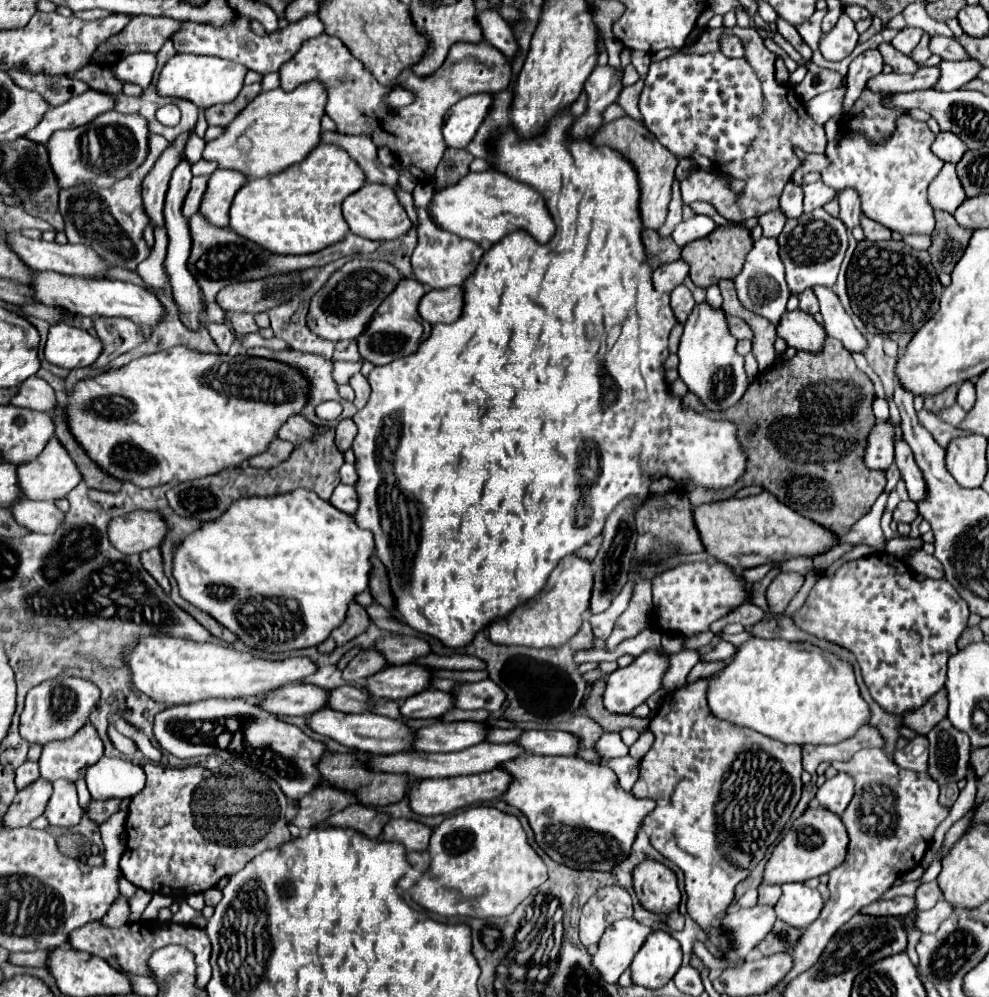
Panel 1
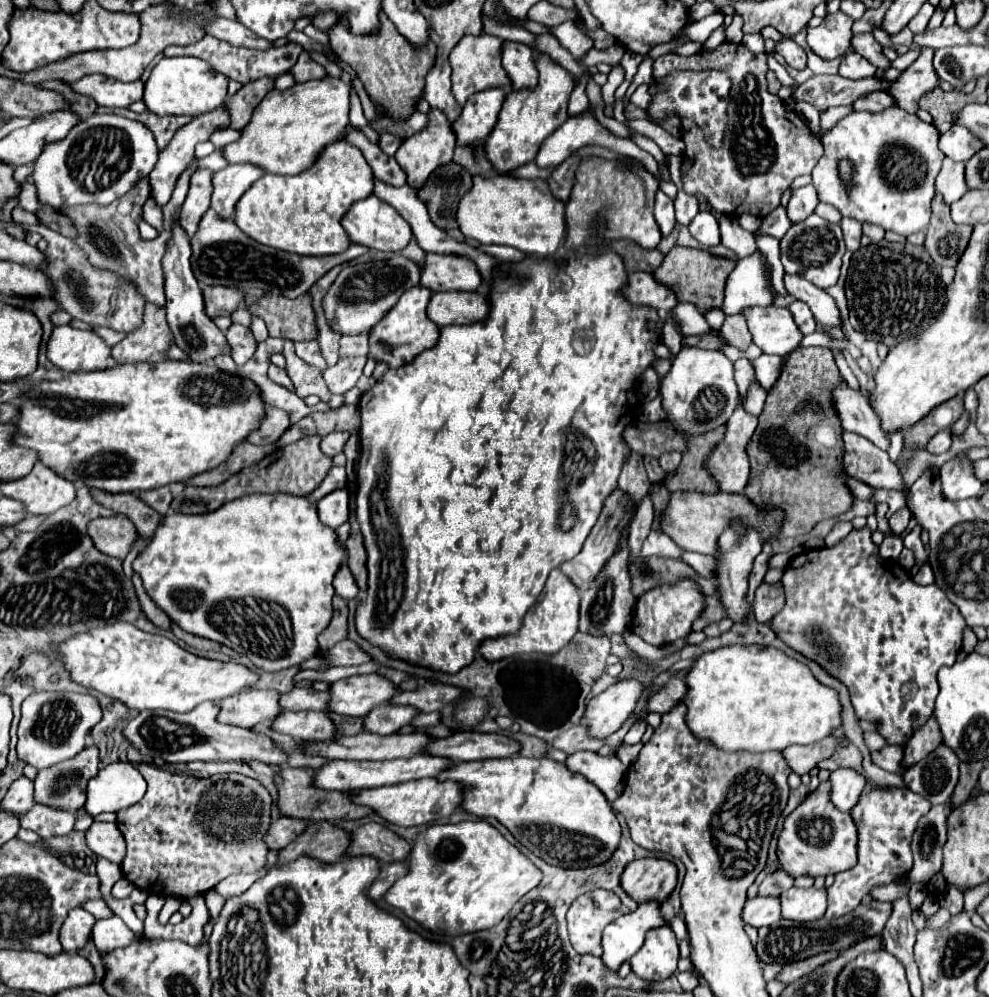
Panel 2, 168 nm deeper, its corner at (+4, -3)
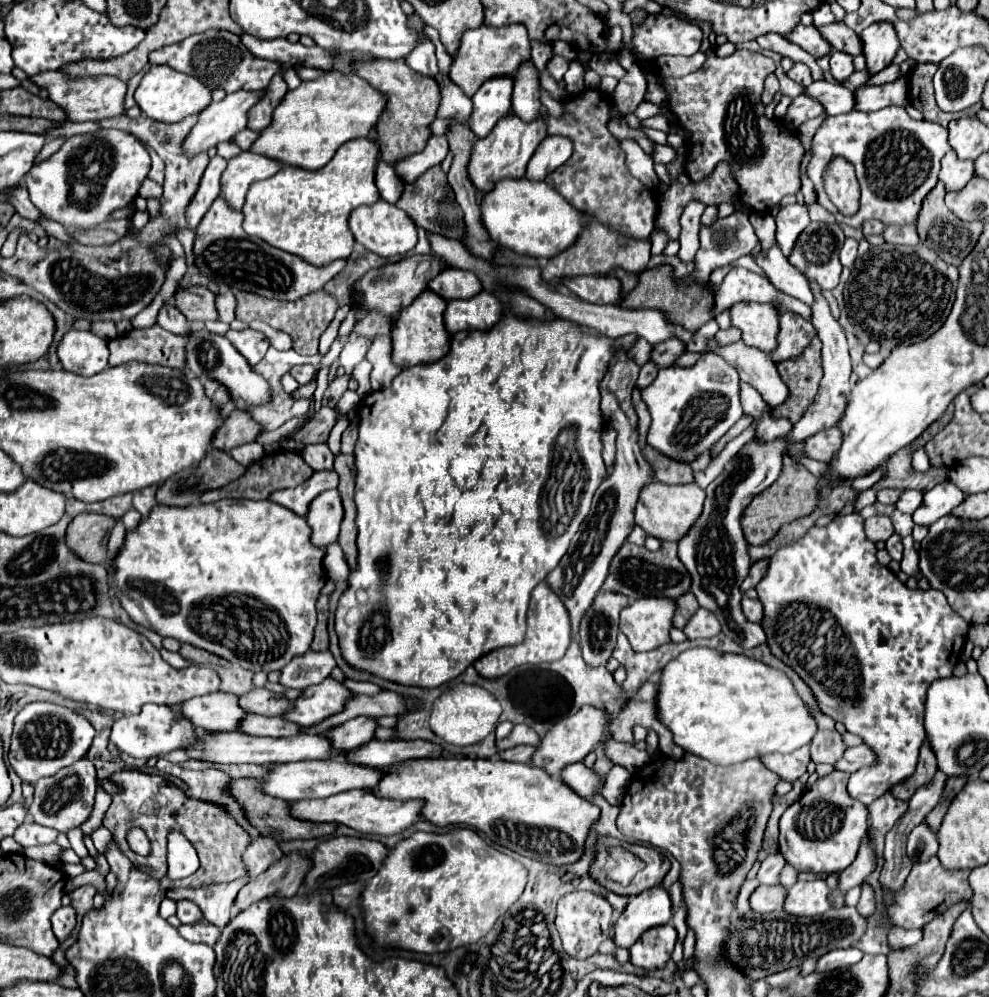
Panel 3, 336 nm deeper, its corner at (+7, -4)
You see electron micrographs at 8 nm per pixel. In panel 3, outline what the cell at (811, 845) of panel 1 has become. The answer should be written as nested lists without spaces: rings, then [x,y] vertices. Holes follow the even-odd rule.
[[[833,770],[829,776],[817,778],[817,782],[807,788],[801,798],[781,816],[779,852],[797,872],[835,874],[845,870],[855,860],[861,840],[869,830],[869,810],[865,804],[849,796],[845,788],[847,780],[849,774],[837,770]]]

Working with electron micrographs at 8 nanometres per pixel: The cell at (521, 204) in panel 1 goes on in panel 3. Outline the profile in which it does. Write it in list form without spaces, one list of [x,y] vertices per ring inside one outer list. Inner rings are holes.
[[[527,178],[497,182],[495,190],[485,194],[481,216],[493,240],[517,254],[529,254],[535,258],[553,258],[561,254],[565,248],[577,242],[579,234],[589,224],[589,216],[581,210],[575,210],[549,184]]]

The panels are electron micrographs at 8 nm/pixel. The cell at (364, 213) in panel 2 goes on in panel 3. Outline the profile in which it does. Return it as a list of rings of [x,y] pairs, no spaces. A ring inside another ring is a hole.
[[[379,200],[373,206],[355,208],[351,212],[349,226],[353,230],[355,240],[361,246],[365,246],[367,250],[371,250],[383,258],[403,256],[409,250],[413,250],[417,244],[417,226],[413,224],[413,220],[409,220],[409,216],[405,216],[405,212],[401,212],[401,208],[397,208],[395,204],[389,204],[385,200]]]

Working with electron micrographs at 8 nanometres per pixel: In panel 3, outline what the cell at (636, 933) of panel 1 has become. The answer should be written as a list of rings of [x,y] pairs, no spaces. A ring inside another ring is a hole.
[[[663,886],[641,892],[635,898],[629,898],[627,908],[615,924],[615,946],[631,948],[637,938],[655,926],[661,926],[673,918],[671,896]]]

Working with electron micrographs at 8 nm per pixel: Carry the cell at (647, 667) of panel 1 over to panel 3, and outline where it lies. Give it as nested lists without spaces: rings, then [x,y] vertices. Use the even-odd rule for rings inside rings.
[[[585,706],[577,714],[567,716],[559,724],[553,724],[553,728],[545,734],[545,738],[539,742],[537,750],[531,756],[531,764],[537,768],[543,768],[547,774],[557,776],[565,766],[581,762],[591,750],[599,746],[599,742],[605,736],[605,726],[609,722],[609,716],[597,708]]]

